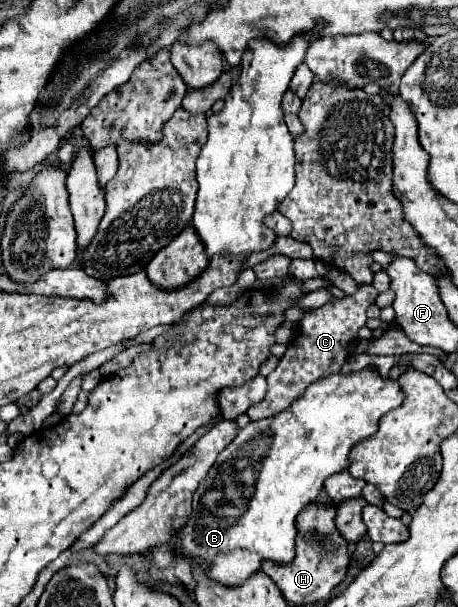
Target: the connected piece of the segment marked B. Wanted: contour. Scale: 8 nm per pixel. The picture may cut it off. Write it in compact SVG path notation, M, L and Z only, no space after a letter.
M369 364L349 374L329 374L313 382L307 392L303 392L287 410L257 422L249 422L217 456L215 464L193 496L193 514L189 524L185 524L185 528L179 532L185 558L211 566L207 568L207 574L227 586L243 584L261 568L263 560L291 562L295 556L297 514L303 510L303 506L317 498L317 494L323 490L325 478L349 468L351 448L359 440L375 434L379 418L391 408L401 406L403 398L405 392L401 390L399 382L383 378L379 368Z

